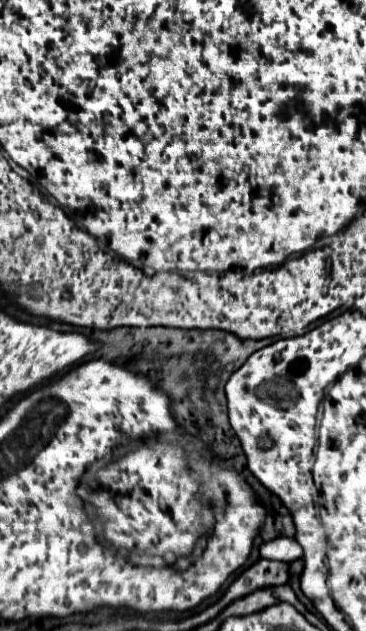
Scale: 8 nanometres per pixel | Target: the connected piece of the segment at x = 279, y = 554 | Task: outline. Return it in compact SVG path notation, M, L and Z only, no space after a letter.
M274 538L268 540L260 546L260 556L270 558L270 560L282 560L282 562L292 562L302 556L302 548L294 538Z

